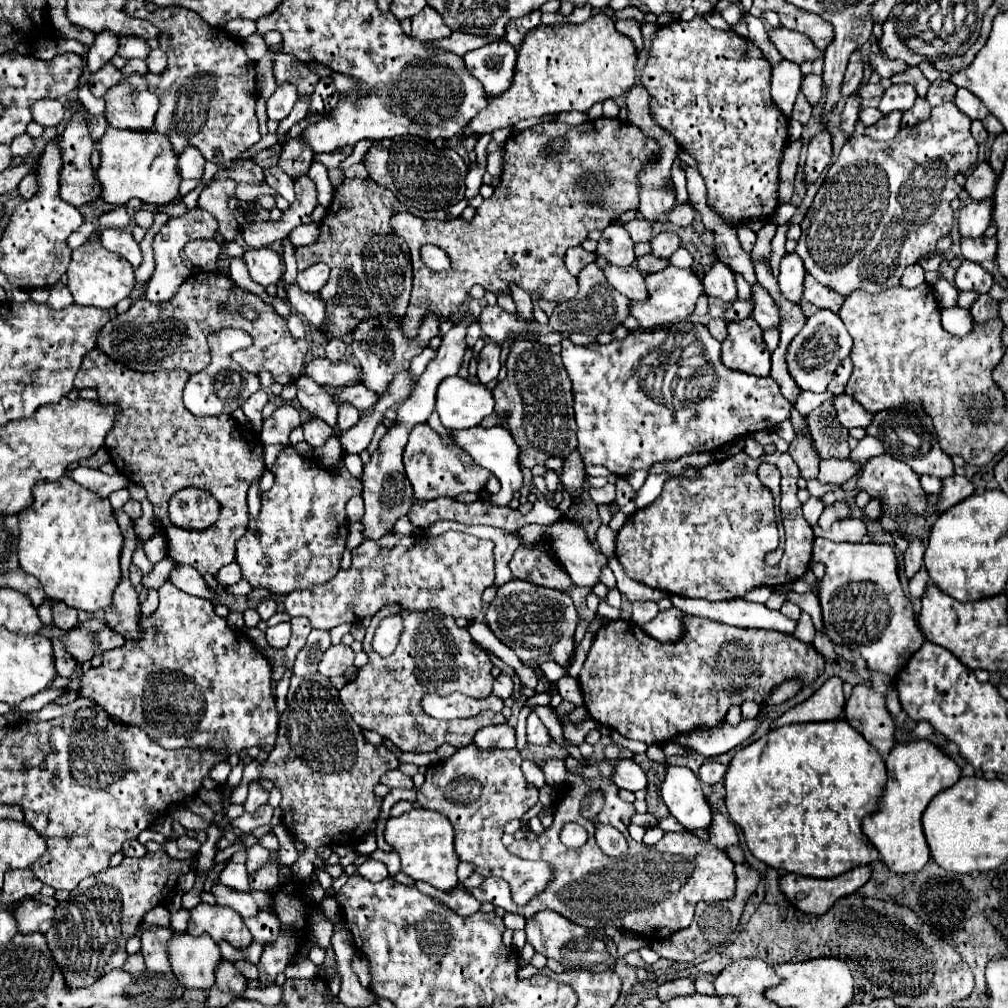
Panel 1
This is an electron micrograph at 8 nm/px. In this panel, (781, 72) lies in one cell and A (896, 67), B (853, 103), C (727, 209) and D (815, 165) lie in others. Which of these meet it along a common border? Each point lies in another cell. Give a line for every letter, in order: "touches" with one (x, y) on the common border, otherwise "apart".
A: apart
B: apart
C: touches (772, 97)
D: apart

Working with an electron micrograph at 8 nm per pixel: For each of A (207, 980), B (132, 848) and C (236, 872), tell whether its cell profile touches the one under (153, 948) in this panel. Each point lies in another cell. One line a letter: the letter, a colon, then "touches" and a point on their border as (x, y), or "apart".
A: touches (167, 953)
B: apart
C: apart

